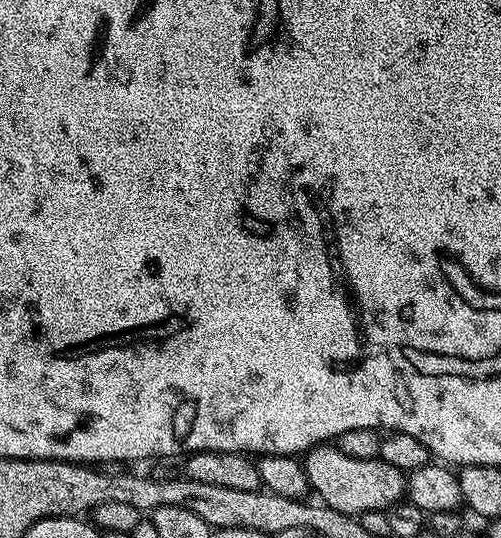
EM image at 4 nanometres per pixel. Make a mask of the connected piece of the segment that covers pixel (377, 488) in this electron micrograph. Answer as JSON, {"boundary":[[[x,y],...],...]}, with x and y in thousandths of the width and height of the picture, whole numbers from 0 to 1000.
{"boundary":[[[645,822],[619,835],[607,848],[607,868],[611,874],[613,901],[637,922],[633,928],[645,939],[661,942],[663,948],[683,950],[701,961],[715,961],[723,952],[735,948],[768,948],[796,935],[804,928],[814,907],[812,887],[790,866],[774,866],[764,855],[729,855],[727,851],[695,851],[671,829]]]}

